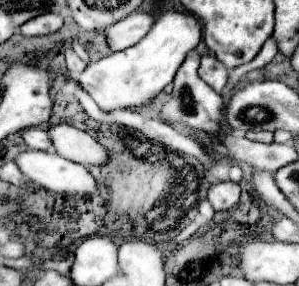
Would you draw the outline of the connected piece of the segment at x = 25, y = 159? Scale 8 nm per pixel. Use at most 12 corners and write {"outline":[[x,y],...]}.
{"outline":[[24,151],[16,165],[54,193],[90,195],[98,181],[52,151]]}

